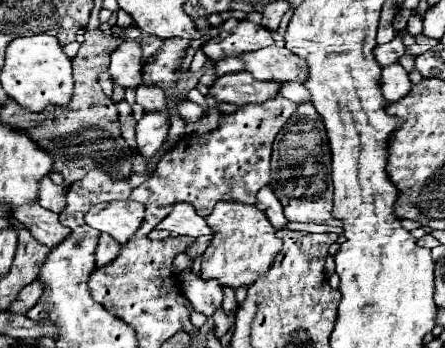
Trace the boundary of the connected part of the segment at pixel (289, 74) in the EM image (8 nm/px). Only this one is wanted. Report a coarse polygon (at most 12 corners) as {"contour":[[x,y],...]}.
{"contour":[[283,39],[243,53],[245,69],[259,81],[309,77],[305,59]]}

